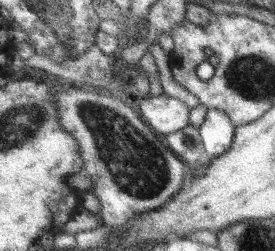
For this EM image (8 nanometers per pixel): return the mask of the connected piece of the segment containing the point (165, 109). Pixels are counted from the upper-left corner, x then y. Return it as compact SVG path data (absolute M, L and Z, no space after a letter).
M165 92L139 100L139 113L160 135L179 132L190 124L190 106Z

